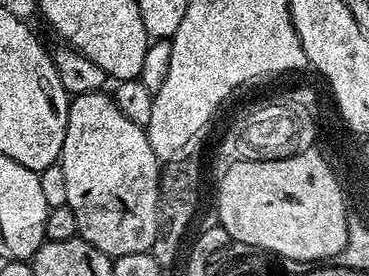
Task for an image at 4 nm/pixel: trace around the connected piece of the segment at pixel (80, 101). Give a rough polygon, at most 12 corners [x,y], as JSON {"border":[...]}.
{"border":[[107,91],[68,106],[78,236],[109,258],[160,230],[148,133]]}

